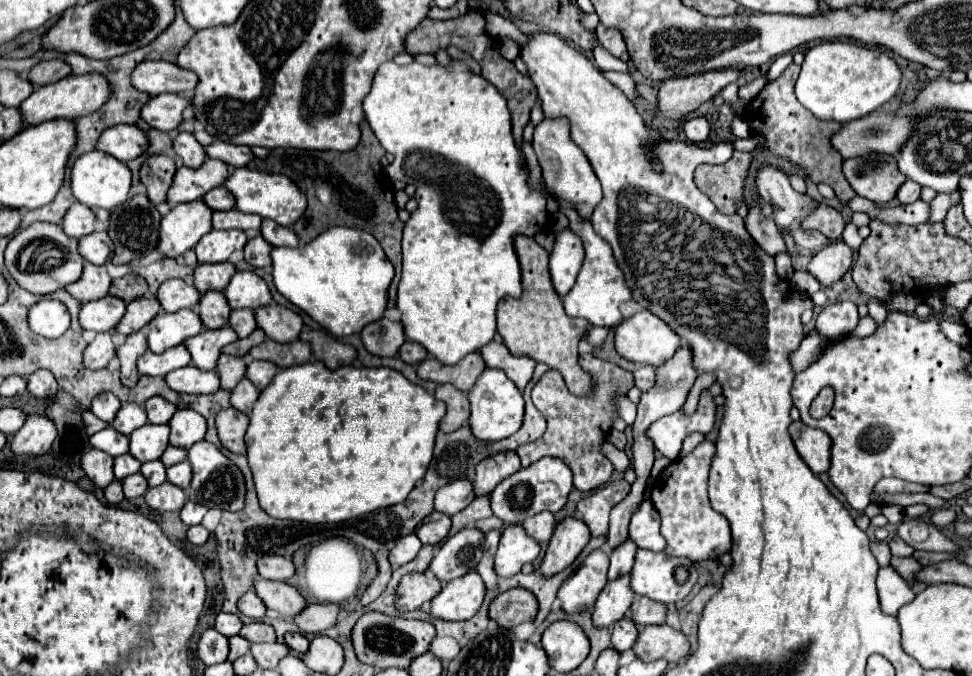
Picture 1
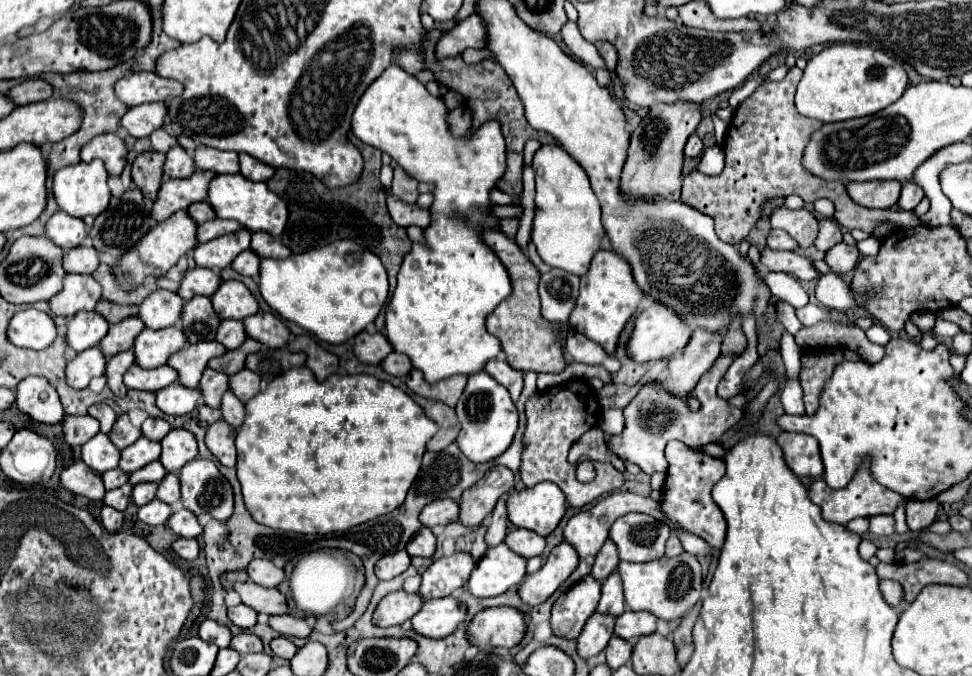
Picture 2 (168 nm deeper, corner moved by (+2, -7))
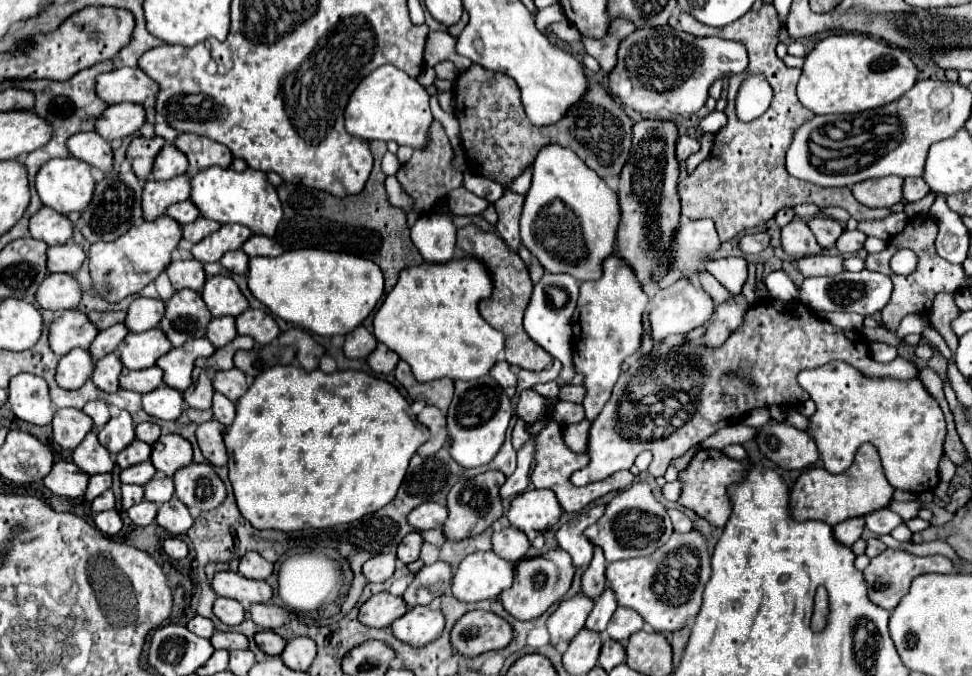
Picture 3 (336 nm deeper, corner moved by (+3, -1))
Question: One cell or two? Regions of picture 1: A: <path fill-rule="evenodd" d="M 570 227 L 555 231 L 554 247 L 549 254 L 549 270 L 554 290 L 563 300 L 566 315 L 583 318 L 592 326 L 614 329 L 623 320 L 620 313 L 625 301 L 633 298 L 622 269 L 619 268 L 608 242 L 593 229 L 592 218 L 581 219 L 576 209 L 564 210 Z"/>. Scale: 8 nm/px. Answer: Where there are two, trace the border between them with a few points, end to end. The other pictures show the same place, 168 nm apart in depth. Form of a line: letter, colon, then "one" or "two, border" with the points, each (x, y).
A: two, border (571, 225), (572, 230), (581, 240), (584, 256), (572, 287), (563, 297)

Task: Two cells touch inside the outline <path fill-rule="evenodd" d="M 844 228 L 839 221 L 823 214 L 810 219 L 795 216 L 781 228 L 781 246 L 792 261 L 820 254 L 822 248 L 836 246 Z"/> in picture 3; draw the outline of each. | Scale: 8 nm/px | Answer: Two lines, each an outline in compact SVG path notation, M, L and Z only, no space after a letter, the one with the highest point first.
M823 214L807 219L807 222L821 248L835 247L837 239L845 230L845 227L839 221Z
M794 217L781 228L781 246L791 260L799 260L810 255L820 254L822 248L811 232L807 219Z

